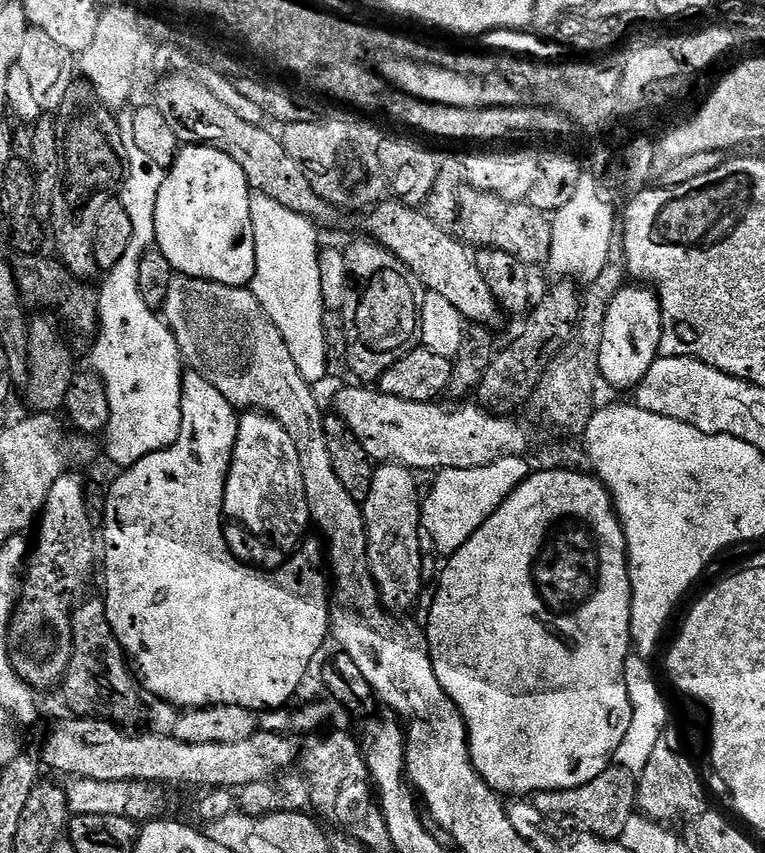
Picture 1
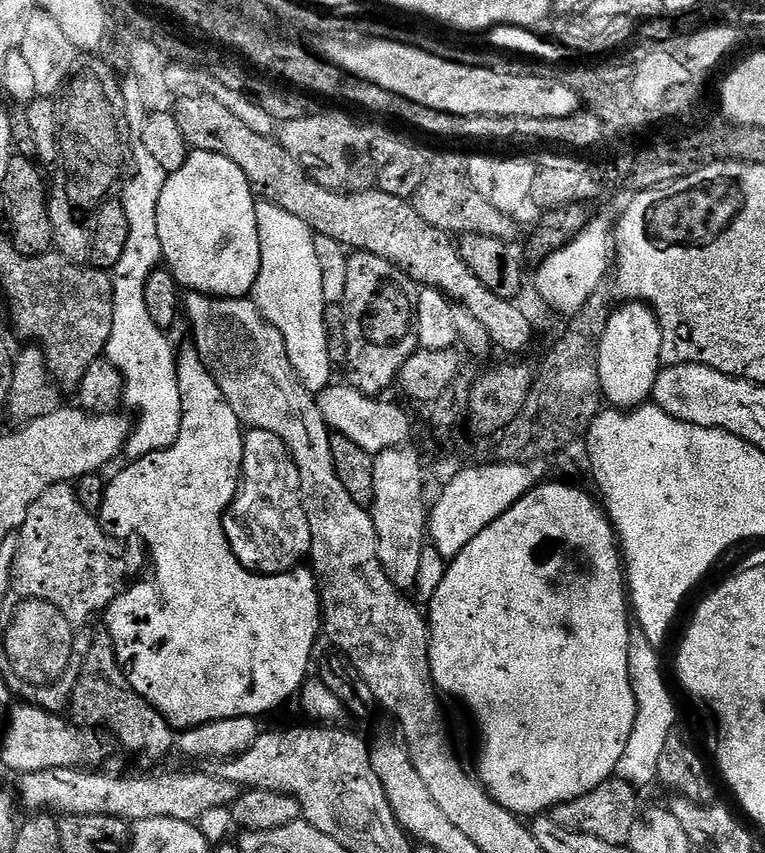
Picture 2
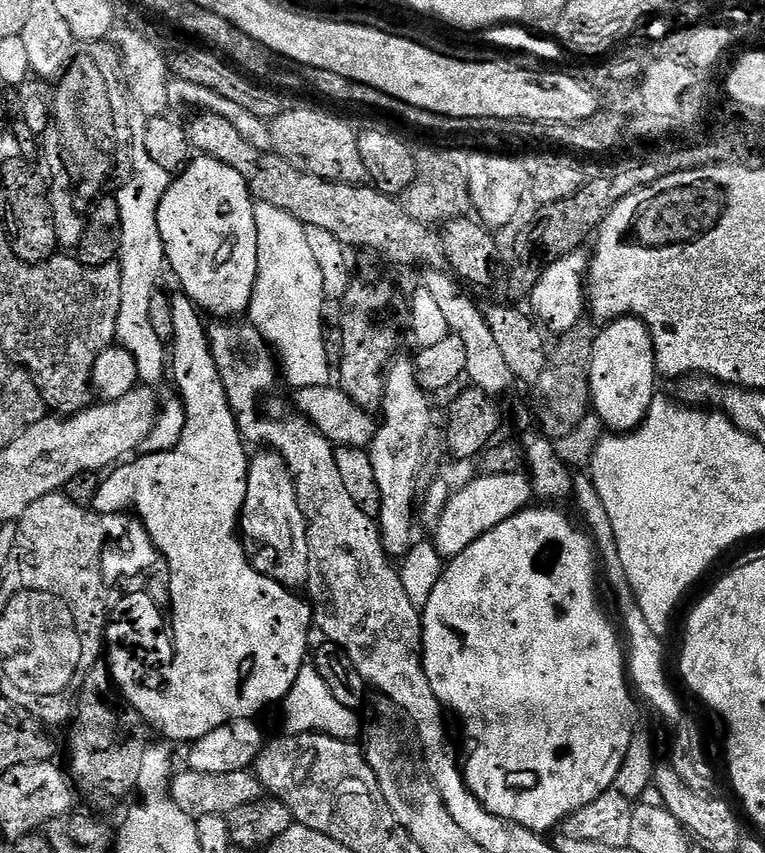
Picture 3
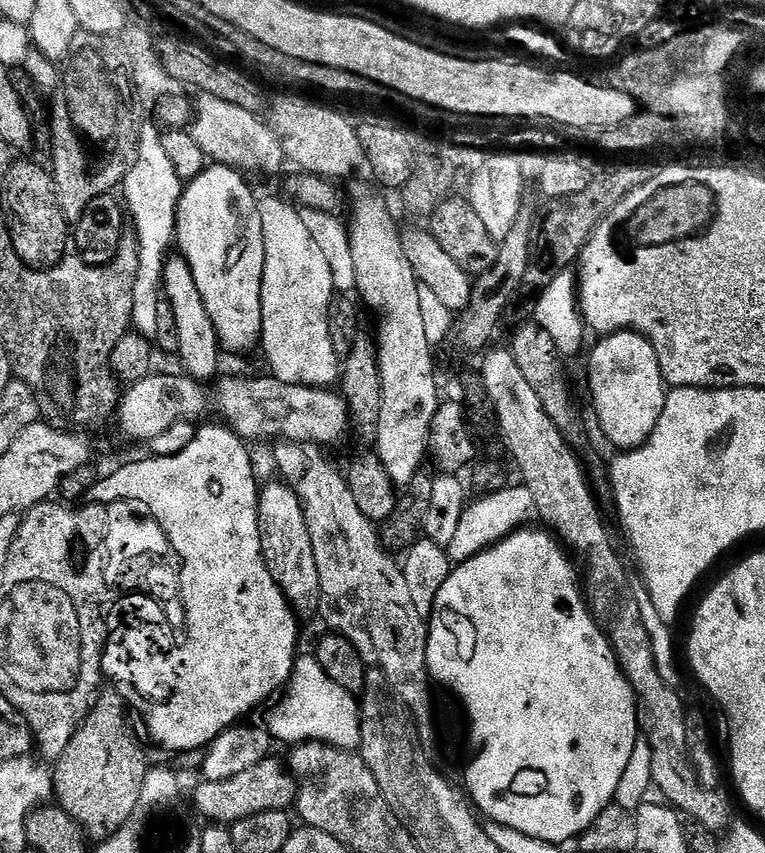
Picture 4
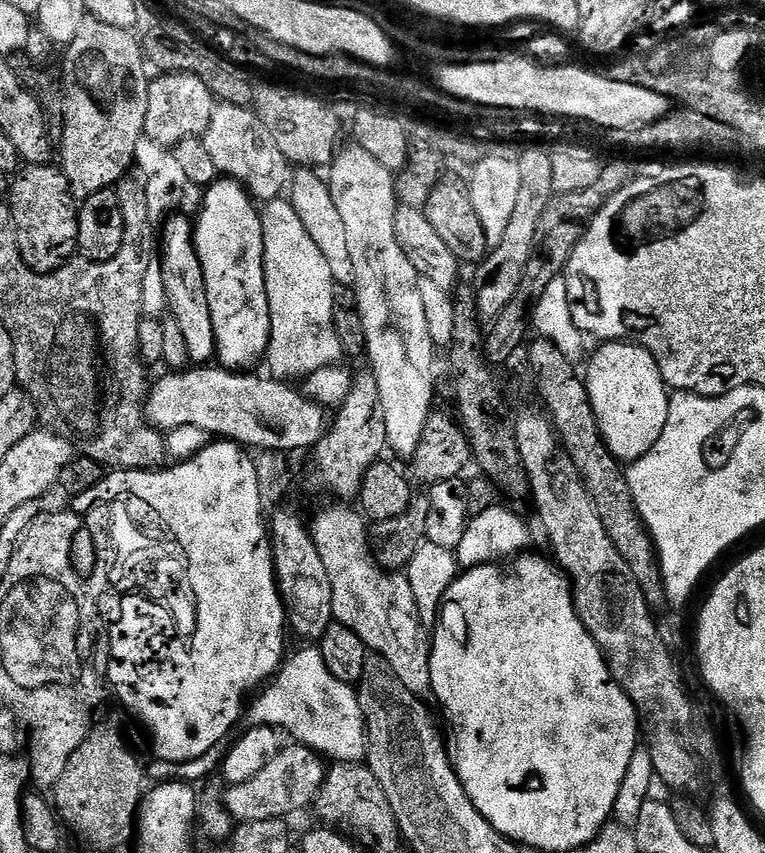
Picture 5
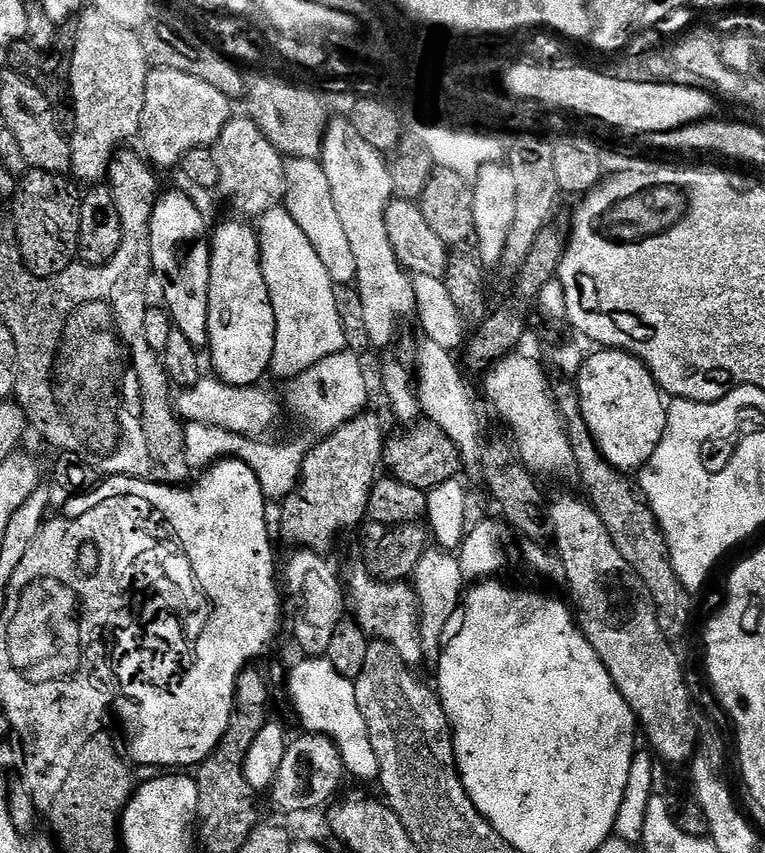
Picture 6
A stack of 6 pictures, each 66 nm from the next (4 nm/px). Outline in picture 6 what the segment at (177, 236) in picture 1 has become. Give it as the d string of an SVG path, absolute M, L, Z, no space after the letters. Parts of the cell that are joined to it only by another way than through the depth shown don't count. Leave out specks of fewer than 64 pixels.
M232 218L225 224L215 225L210 236L210 302L208 303L208 347L207 355L212 355L212 368L223 384L230 386L259 385L260 380L272 367L274 354L274 306L270 302L270 294L266 290L266 278L260 265L260 237L251 223L240 218Z

